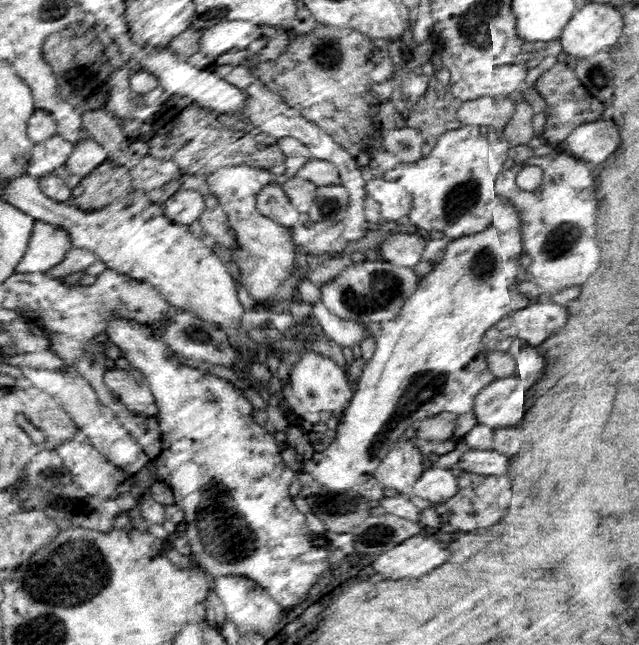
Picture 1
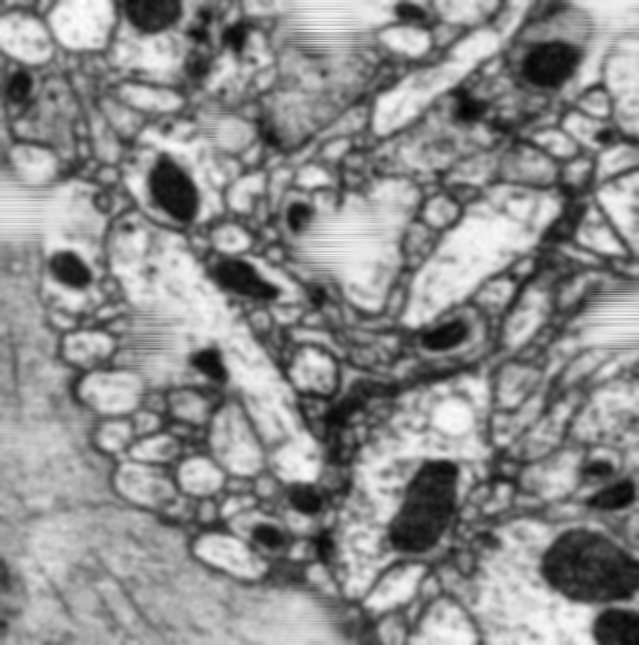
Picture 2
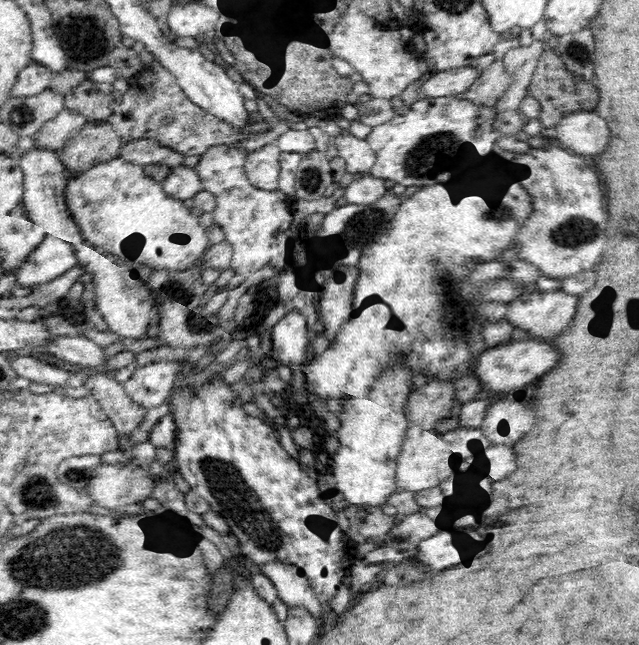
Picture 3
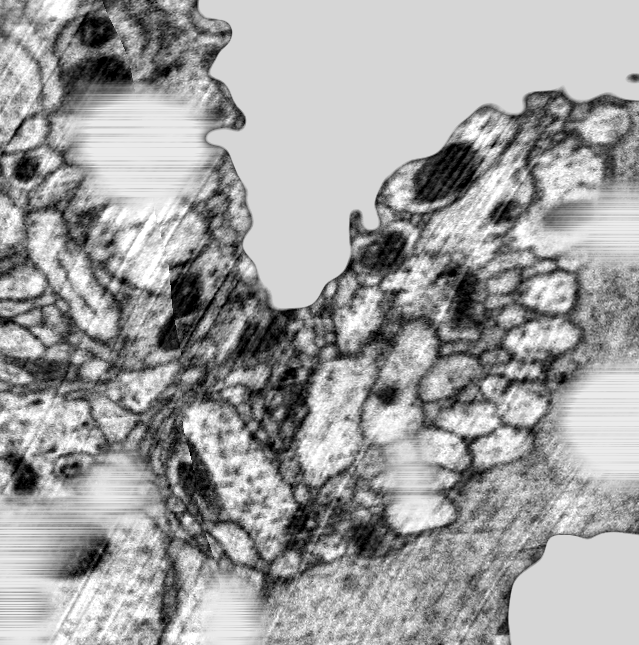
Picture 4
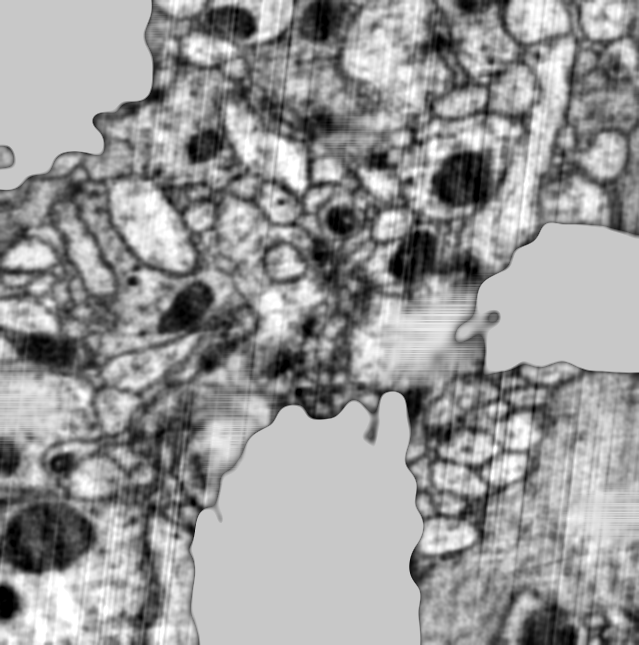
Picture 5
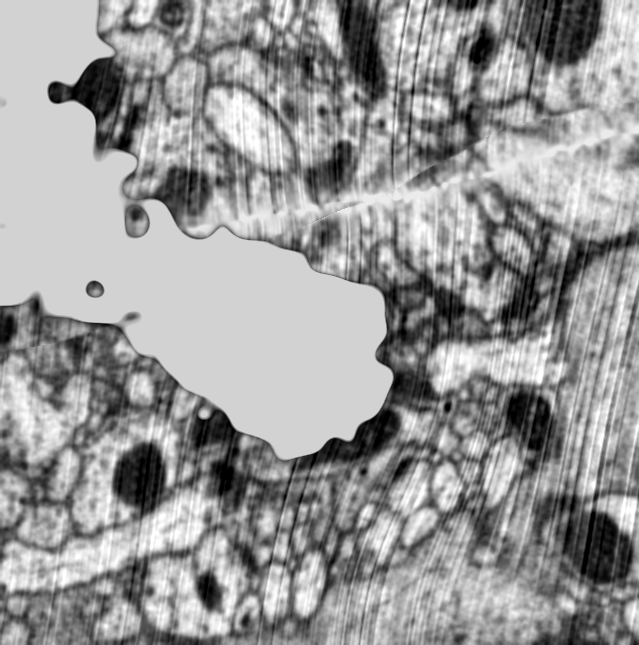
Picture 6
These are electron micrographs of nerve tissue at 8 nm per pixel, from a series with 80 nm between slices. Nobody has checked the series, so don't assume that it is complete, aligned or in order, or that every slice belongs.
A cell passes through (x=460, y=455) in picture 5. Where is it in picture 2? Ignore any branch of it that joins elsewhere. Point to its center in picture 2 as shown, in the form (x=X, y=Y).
(x=160, y=448)

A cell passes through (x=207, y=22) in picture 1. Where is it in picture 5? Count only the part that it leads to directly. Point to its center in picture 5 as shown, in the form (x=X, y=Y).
(x=253, y=10)

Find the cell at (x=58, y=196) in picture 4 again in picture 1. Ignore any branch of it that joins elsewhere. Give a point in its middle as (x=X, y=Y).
(x=85, y=157)

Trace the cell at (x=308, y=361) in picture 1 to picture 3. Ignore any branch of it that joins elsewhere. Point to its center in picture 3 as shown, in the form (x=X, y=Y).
(x=290, y=340)

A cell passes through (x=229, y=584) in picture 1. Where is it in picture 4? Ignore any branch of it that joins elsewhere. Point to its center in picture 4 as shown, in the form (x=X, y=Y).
(x=237, y=544)

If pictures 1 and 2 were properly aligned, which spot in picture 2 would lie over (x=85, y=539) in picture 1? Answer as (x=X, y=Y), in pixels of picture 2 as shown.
(x=571, y=536)

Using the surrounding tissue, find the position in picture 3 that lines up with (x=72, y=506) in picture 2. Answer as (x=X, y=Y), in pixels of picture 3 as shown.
(x=556, y=485)

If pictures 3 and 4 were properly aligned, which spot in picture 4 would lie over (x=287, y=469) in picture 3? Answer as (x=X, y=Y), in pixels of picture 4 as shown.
(x=248, y=442)

